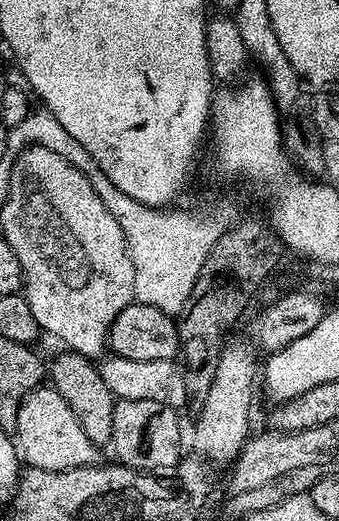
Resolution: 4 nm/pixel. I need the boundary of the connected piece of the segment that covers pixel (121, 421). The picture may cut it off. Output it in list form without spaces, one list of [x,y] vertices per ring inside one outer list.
[[[154,399],[117,400],[112,407],[114,415],[114,431],[110,449],[116,452],[115,460],[121,465],[129,465],[132,469],[141,471],[172,471],[180,464],[180,416],[175,409],[162,403],[154,403]]]

